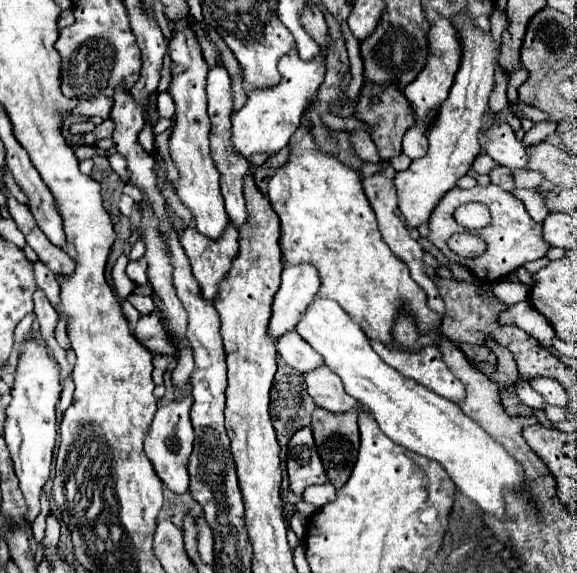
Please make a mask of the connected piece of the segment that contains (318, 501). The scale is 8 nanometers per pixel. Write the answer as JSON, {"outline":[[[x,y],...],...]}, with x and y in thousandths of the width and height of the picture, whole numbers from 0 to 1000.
{"outline":[[[572,841],[555,845],[555,848],[534,848],[534,852],[527,855],[523,869],[527,869],[534,880],[541,880],[541,883],[558,887],[565,876],[575,876],[575,873],[582,869],[582,852],[579,852]]]}

